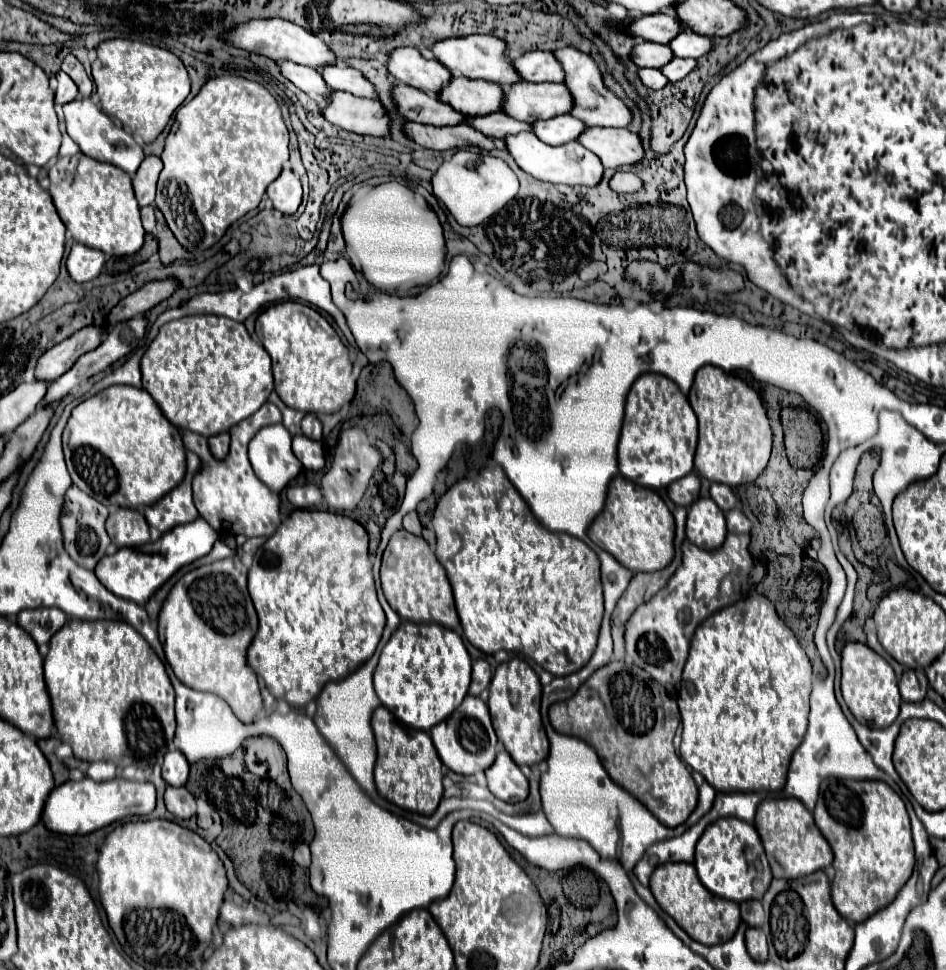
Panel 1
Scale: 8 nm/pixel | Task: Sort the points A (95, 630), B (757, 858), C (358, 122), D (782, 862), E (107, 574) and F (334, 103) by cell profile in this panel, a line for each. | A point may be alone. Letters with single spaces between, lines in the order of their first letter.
A
B
C F
D
E

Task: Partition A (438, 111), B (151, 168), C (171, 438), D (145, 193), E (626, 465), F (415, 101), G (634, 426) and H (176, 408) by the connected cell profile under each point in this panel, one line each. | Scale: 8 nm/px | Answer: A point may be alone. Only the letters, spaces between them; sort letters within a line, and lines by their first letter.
A F
B D
C
E G
H

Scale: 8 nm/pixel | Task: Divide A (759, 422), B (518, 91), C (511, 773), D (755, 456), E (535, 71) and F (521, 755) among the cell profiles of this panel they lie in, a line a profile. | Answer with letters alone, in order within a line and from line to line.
A D
B
C
E
F

